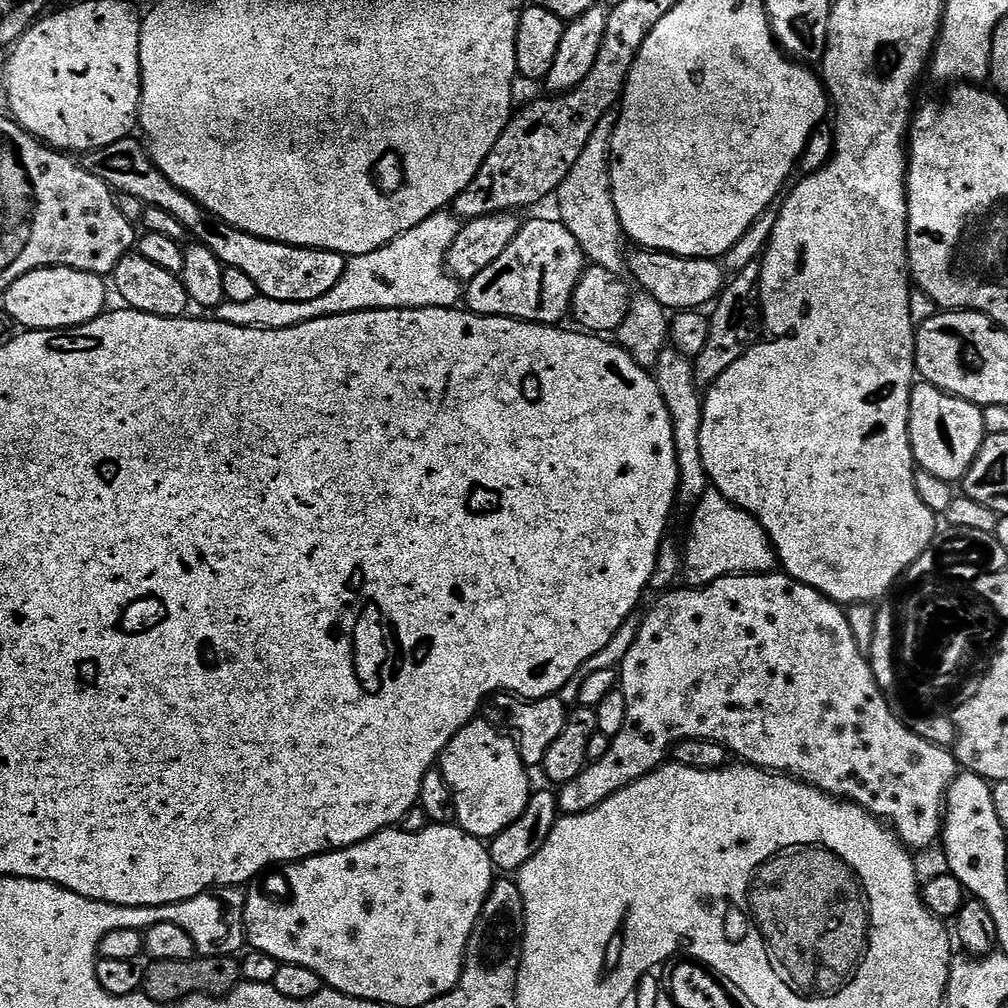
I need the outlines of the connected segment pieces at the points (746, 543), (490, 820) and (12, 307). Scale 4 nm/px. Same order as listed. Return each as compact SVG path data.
M710 490L693 507L692 520L684 548L684 576L689 587L702 588L732 575L771 573L777 559L772 541L749 512L732 505L723 494Z
M477 718L444 747L444 754L438 761L446 782L452 791L456 807L455 823L488 842L502 830L509 828L526 810L530 787L529 769L522 762L520 749L511 735L503 736L492 724Z
M39 268L15 280L2 293L2 312L13 325L24 330L55 332L58 328L77 328L105 311L108 292L110 296L109 285L103 276L73 268Z

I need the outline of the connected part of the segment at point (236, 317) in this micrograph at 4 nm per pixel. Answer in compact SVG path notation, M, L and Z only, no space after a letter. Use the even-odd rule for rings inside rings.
M451 211L436 212L426 222L406 230L386 246L365 256L351 257L334 290L310 302L282 302L257 294L251 302L225 300L215 309L215 319L230 326L254 330L286 330L323 316L370 312L374 308L454 308L462 300L461 281L448 272L448 251L458 238L461 221ZM460 300L460 301L459 301Z

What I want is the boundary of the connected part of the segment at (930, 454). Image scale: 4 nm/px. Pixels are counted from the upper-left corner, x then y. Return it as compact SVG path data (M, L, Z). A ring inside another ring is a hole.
M920 382L913 387L910 398L910 442L912 443L912 456L919 467L930 470L930 474L949 482L963 481L974 458L978 458L978 450L982 446L985 435L981 405L972 404L968 400L938 390L938 386L933 384Z

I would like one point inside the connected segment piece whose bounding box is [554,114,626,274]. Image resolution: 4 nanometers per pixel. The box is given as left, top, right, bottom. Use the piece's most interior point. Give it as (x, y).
(587, 209)

